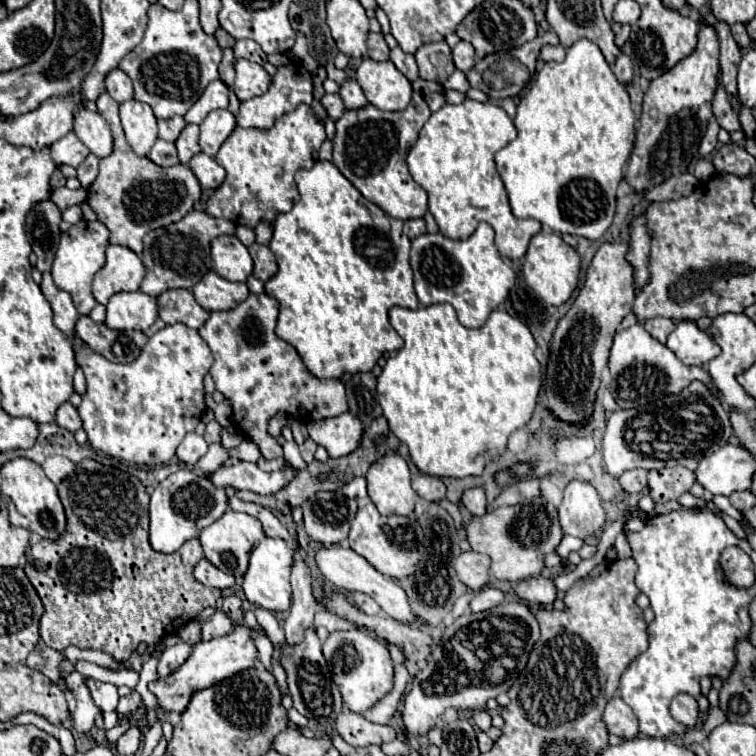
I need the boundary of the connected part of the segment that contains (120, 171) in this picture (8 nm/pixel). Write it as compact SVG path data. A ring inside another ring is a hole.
M101 93L95 103L97 113L111 125L113 153L99 161L97 179L91 183L85 201L93 209L97 219L109 229L109 241L113 245L129 247L131 251L141 255L145 233L157 227L165 227L187 215L193 209L193 203L199 199L201 187L187 165L179 163L173 167L159 167L147 157L135 155L121 129L119 105L107 93Z

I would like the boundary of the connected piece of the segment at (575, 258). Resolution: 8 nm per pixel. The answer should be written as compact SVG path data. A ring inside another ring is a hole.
M541 231L529 243L529 249L523 261L523 279L543 303L559 307L571 297L571 293L577 287L579 265L581 265L581 257L573 247L569 247L559 235Z

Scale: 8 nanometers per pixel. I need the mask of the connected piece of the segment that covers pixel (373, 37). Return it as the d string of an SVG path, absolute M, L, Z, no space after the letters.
M369 33L367 47L369 47L369 57L371 59L375 59L375 61L387 61L389 59L389 47L387 47L381 33Z

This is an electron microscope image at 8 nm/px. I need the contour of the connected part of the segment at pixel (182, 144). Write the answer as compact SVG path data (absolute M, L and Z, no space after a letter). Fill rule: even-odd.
M187 125L181 131L175 145L177 145L177 151L179 151L181 163L187 163L195 153L201 151L201 147L199 147L199 125Z

